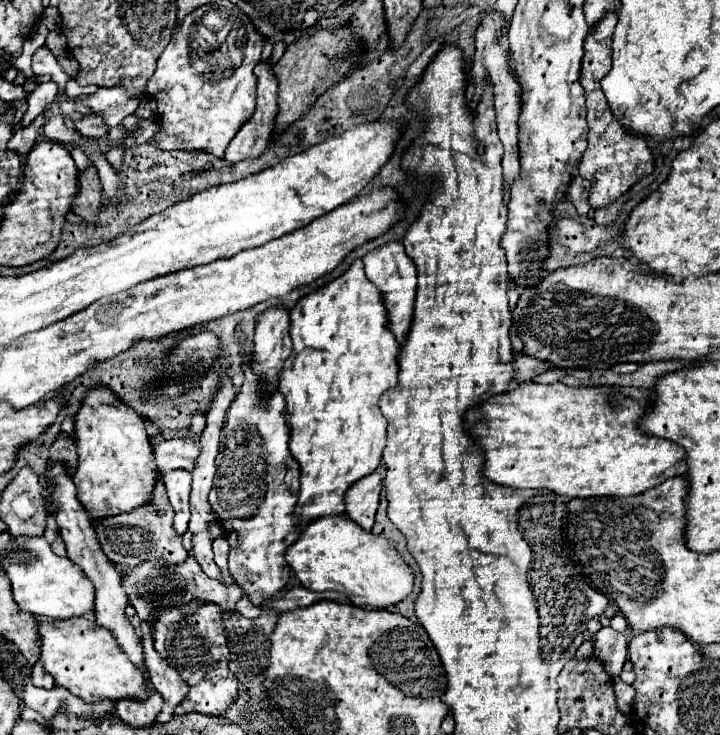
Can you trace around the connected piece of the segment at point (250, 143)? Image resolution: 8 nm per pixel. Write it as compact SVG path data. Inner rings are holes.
M262 61L254 69L256 73L256 109L250 121L244 121L242 129L232 137L226 159L236 163L240 159L258 157L274 131L274 119L278 115L278 77L274 77L274 65Z

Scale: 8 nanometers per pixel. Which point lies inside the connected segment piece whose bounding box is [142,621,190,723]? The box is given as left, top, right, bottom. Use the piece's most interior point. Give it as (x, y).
(168, 681)

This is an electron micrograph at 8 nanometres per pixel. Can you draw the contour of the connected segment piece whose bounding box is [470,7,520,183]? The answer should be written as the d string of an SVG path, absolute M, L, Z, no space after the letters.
M488 7L484 9L482 13L482 19L480 19L480 25L476 29L476 55L474 55L474 61L472 61L472 69L470 69L470 75L472 75L472 81L476 83L476 91L474 95L480 99L480 93L482 93L482 77L484 73L490 75L490 81L492 81L492 89L494 89L494 107L496 107L496 123L498 123L498 137L504 145L504 157L502 157L502 167L504 167L504 177L506 177L506 183L512 183L520 171L520 165L518 165L518 115L520 115L520 83L512 71L512 65L510 65L510 51L508 51L508 41L506 41L506 29L510 29L510 21L506 21L502 17L500 11L496 11L494 7Z

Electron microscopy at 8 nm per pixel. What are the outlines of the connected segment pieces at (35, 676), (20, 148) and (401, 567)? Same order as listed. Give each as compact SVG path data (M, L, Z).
M40 661L32 667L32 683L34 683L36 687L44 687L44 689L52 689L52 687L54 687L52 677L44 671L44 667L42 667Z
M42 115L34 125L28 125L26 129L18 129L14 135L12 135L12 139L8 141L8 147L10 149L14 149L14 151L18 151L18 153L28 153L32 147L34 147L34 143L36 143L36 137L38 137L38 129L42 129L42 125L48 121L48 115Z
M330 515L310 521L302 529L300 537L286 549L284 557L306 589L344 591L358 607L384 609L396 605L412 591L414 585L414 575L400 559L394 545L384 537L364 531L346 515Z

